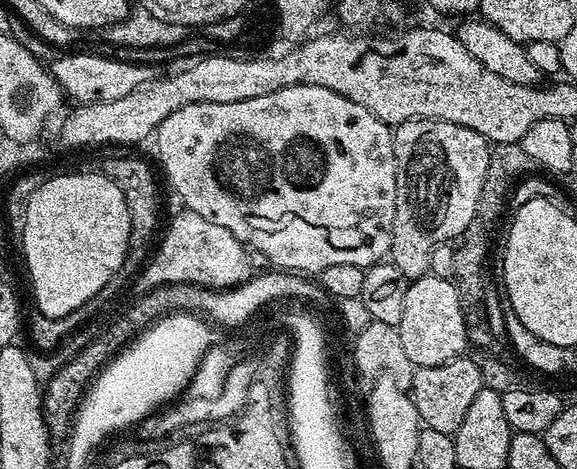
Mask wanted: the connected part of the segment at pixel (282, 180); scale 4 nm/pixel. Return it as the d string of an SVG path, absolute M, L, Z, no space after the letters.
M299 84L262 94L258 98L246 98L246 102L202 102L182 106L182 110L174 110L170 118L157 126L154 141L156 152L160 155L160 164L173 190L184 199L183 207L187 211L202 214L202 218L210 218L210 222L218 222L218 226L226 226L226 230L230 230L230 234L234 234L234 238L238 238L244 245L262 250L269 265L277 269L291 270L296 274L319 274L326 266L343 264L367 270L373 264L381 263L391 253L396 205L396 163L392 134L393 129L374 118L366 106L358 106L358 102L350 102L350 98L342 98L342 94L334 94L334 90L326 90L322 86Z

